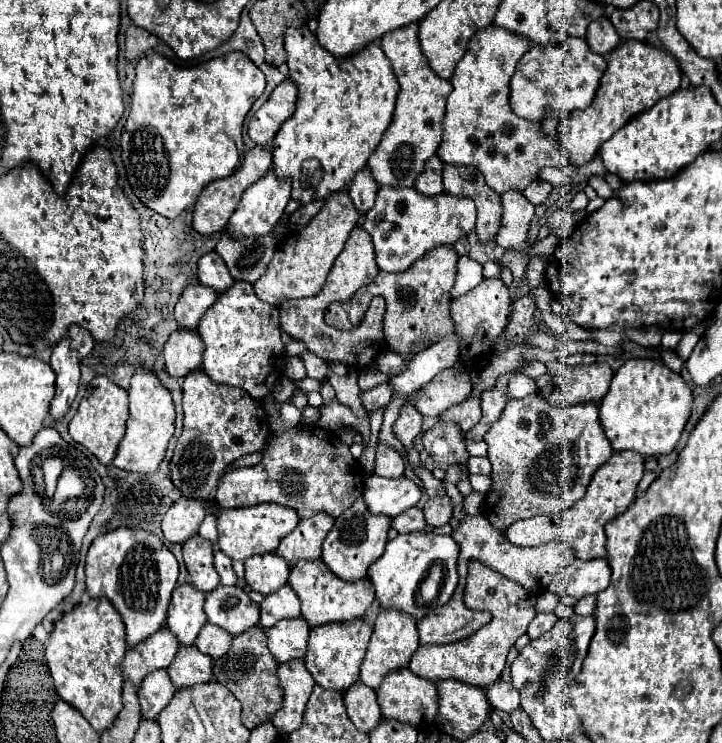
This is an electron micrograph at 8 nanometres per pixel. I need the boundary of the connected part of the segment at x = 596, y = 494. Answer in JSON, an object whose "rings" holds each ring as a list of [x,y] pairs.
{"rings":[[[615,453],[605,467],[601,467],[593,479],[591,485],[587,487],[587,493],[581,501],[575,503],[573,509],[561,513],[561,515],[539,515],[539,517],[529,517],[529,519],[519,519],[513,521],[513,525],[505,531],[505,537],[513,545],[527,545],[527,547],[537,547],[545,545],[549,541],[563,541],[565,545],[573,547],[577,559],[597,559],[605,557],[605,523],[621,515],[635,499],[637,483],[643,477],[643,457],[633,455],[633,453]]]}

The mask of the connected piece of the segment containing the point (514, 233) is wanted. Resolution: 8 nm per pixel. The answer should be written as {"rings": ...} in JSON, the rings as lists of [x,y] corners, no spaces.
{"rings":[[[507,191],[505,195],[501,195],[501,201],[503,201],[503,219],[501,219],[501,231],[497,233],[495,241],[505,249],[519,251],[519,255],[525,261],[531,261],[533,257],[553,255],[555,247],[559,245],[557,235],[551,235],[549,243],[545,243],[545,239],[529,243],[529,225],[535,207],[523,197],[523,193]]]}

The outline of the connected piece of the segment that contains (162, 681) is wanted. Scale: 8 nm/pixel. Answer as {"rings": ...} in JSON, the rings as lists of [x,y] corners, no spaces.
{"rings":[[[157,669],[153,673],[149,673],[141,687],[139,687],[139,703],[141,703],[141,715],[145,719],[155,719],[161,709],[173,699],[175,695],[175,687],[173,683],[169,683],[167,671],[165,669]]]}

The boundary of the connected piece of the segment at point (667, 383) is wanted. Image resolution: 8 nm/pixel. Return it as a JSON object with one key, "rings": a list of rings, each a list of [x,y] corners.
{"rings":[[[631,359],[613,375],[611,389],[599,403],[599,421],[615,451],[635,451],[643,457],[659,457],[675,451],[691,415],[693,395],[681,375],[659,361]]]}

